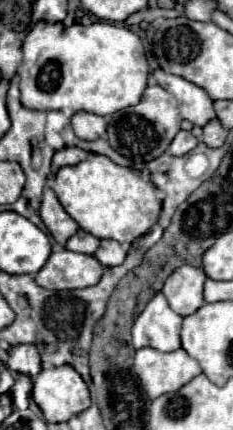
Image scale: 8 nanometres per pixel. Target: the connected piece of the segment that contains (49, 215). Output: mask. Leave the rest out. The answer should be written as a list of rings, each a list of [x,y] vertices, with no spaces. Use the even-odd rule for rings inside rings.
[[[51,189],[43,191],[43,201],[41,201],[39,213],[41,213],[45,227],[49,229],[49,233],[53,235],[53,239],[59,245],[65,245],[67,239],[79,231],[79,225],[65,213],[65,209],[61,207],[59,199],[55,197],[55,193]]]

